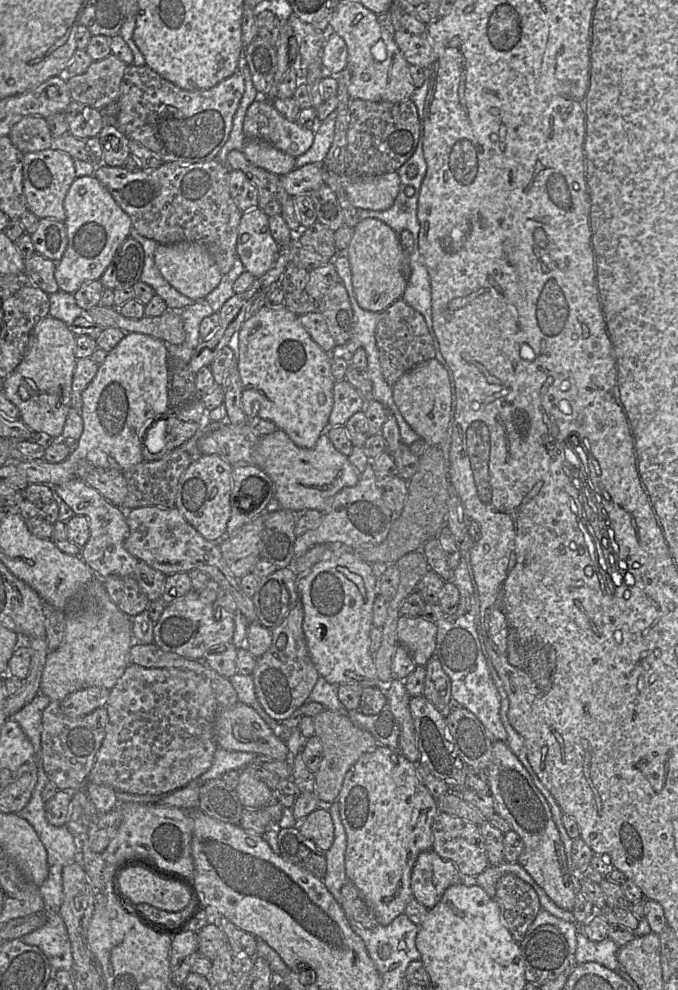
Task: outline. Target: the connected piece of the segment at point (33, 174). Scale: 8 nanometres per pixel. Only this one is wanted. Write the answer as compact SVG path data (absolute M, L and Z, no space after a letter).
M50 148L24 154L23 188L27 210L38 219L53 218L64 222L66 219L64 199L75 178L74 159L66 152Z

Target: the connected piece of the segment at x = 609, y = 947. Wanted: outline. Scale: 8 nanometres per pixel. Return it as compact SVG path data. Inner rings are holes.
M580 926L577 934L575 962L577 964L597 962L618 974L620 970L627 974L618 960L620 948L621 947L619 947L610 937L607 937L600 942L589 940L583 932L583 927Z

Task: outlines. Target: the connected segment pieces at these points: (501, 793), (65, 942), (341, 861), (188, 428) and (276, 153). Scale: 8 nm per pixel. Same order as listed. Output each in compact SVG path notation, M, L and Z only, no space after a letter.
M493 740L492 761L486 773L496 813L511 825L512 830L524 843L524 850L518 863L558 907L572 911L579 892L579 884L575 885L575 875L568 865L565 846L547 800L506 742Z
M45 910L46 923L20 939L25 944L38 947L47 957L53 972L71 972L73 959L66 926L57 911Z
M338 802L332 803L328 811L334 825L334 841L329 850L324 852L326 874L322 881L334 899L341 905L341 888L349 881L345 869L347 836L341 821Z
M169 413L168 415L166 415L165 417L162 417L164 418L164 420L166 421L166 424L165 424L165 436L164 436L164 447L156 452L156 453L153 453L149 450L148 448L148 445L149 445L149 441L150 441L150 438L148 437L147 438L147 433L149 432L149 430L155 426L157 424L157 422L154 422L149 428L148 430L146 431L146 434L145 434L145 439L144 439L144 446L142 448L142 452L143 452L143 457L144 457L144 461L153 461L153 460L159 460L161 459L162 457L164 457L167 453L169 453L170 451L172 451L173 449L177 448L177 447L180 447L182 446L186 441L188 441L198 430L199 430L199 423L197 422L184 422L184 421L181 421L179 420L175 415L174 413Z
M246 140L243 153L255 166L280 177L295 169L296 158L265 141Z

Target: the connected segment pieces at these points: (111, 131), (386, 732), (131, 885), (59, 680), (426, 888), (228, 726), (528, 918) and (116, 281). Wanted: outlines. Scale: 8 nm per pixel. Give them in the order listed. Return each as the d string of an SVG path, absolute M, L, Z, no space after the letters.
M105 124L98 135L102 146L102 164L122 167L130 155L128 138L115 125Z
M385 706L380 713L373 715L350 710L348 716L356 725L371 733L379 745L391 749L399 748L399 724L388 707Z
M143 868L125 870L119 884L121 891L137 904L149 904L170 913L181 911L189 904L189 894L183 885L159 878Z
M96 576L70 603L61 645L47 655L40 682L40 693L51 701L62 701L71 693L103 687L111 690L125 672L133 640L132 617L123 613L110 599L103 580Z
M431 849L421 852L413 866L411 873L412 895L427 909L431 909L441 900L447 888L460 883L473 884L470 879L475 878L464 878L452 861L442 858Z
M237 702L226 710L218 711L214 734L218 748L227 751L263 754L279 761L287 761L289 749L286 742L275 735L256 710L243 703Z
M507 873L496 884L494 900L500 907L503 922L512 937L521 943L542 910L538 894L521 878Z
M132 237L126 238L100 278L103 287L112 290L133 287L141 278L144 256L142 245Z

